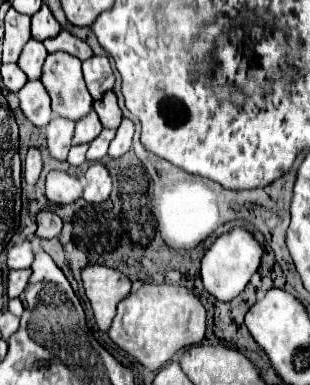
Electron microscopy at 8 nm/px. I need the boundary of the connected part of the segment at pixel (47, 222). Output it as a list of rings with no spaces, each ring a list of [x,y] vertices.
[[[43,210],[37,214],[37,236],[39,238],[55,238],[61,232],[61,218],[51,212],[51,210]]]

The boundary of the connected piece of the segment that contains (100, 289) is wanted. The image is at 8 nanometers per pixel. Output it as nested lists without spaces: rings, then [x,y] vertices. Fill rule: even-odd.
[[[91,264],[81,272],[85,294],[91,302],[95,324],[101,332],[107,332],[115,316],[117,304],[129,294],[131,280],[113,268]]]

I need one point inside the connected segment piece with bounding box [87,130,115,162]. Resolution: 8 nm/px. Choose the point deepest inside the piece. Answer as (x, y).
(98, 148)

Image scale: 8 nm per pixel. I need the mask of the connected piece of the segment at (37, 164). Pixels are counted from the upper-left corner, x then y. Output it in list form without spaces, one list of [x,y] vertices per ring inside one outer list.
[[[29,148],[27,158],[25,158],[25,170],[23,170],[23,178],[29,186],[33,186],[41,174],[43,162],[41,162],[41,154],[37,148]]]

